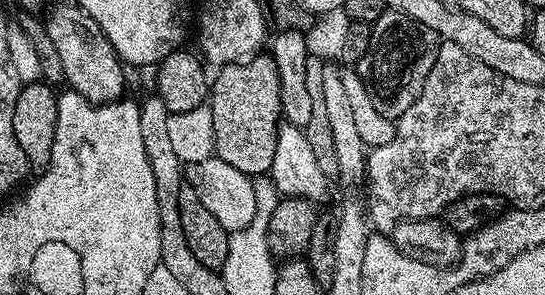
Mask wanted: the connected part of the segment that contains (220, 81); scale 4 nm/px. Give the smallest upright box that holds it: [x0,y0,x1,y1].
[210,55,282,178]

